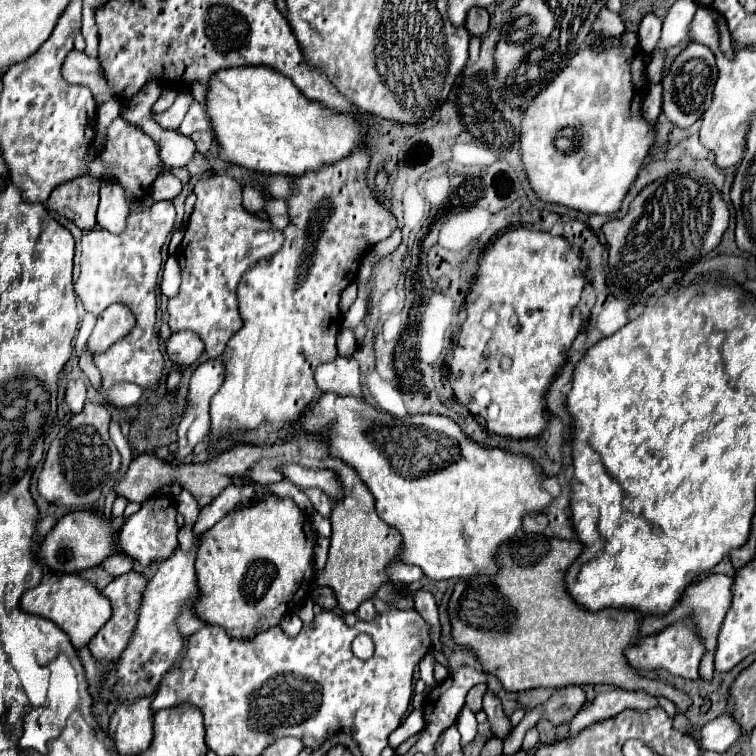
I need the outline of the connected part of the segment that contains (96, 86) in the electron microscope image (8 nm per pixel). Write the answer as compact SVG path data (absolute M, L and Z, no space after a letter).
M75 49L69 51L69 55L65 57L61 75L67 83L89 87L97 103L105 103L113 97L113 91L107 85L107 79L101 71L99 61L95 57L87 57L81 51L75 51Z

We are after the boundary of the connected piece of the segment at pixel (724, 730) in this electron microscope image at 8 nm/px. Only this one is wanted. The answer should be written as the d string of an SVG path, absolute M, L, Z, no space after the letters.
M723 713L717 719L713 719L701 727L701 731L699 731L701 747L705 751L725 753L741 737L739 729L741 727L737 725L737 721L729 713Z

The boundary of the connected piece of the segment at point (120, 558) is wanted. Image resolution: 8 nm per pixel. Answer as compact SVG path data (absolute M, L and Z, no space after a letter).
M115 551L113 555L109 555L109 557L101 563L101 567L103 567L107 573L111 573L113 577L117 577L117 575L121 575L121 573L131 571L131 569L133 569L133 561L127 559L127 555L123 555L121 551Z

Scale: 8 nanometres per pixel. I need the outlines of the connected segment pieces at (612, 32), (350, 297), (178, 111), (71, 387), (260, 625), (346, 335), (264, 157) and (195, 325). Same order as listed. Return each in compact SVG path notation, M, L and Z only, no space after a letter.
M603 9L593 23L593 35L595 37L619 39L625 31L627 31L627 27L625 27L625 21L621 19L621 15L613 13L609 9Z
M351 283L347 289L343 289L343 295L341 295L341 303L339 303L339 307L341 307L341 311L345 313L353 303L355 303L355 299L357 299L357 285L355 283Z
M179 93L179 95L177 95L177 101L175 101L167 111L163 111L163 113L153 113L153 117L155 117L155 121L157 121L163 129L175 131L175 129L181 125L181 121L183 121L183 117L185 117L185 113L187 113L187 109L189 109L191 103L193 103L193 97L191 97L191 95Z
M81 379L77 381L69 381L67 383L67 391L65 391L65 403L69 405L71 415L77 415L83 411L85 405L85 395L87 395L87 387Z
M267 493L261 501L227 513L211 529L199 535L199 549L195 559L199 601L195 613L209 625L219 625L235 639L251 639L269 627L279 625L281 617L309 597L313 585L313 547L315 531L307 515L295 505L291 497L275 497Z
M341 329L339 337L337 337L337 349L339 349L339 355L353 355L355 335L351 329Z
M245 65L215 71L207 83L207 115L213 125L215 141L219 145L219 157L227 163L247 167L251 171L271 173L271 175L303 175L305 171L317 171L325 163L335 163L351 149L355 149L365 133L365 125L347 115L337 115L327 107L315 105L307 99L289 77L283 77L271 67Z
M209 175L203 177L195 185L197 203L189 217L189 225L185 229L185 237L177 249L177 261L181 265L181 289L175 297L169 299L169 327L171 331L193 331L205 343L205 351L211 359L219 357L227 345L227 341L241 329L241 315L237 307L237 283L245 269L259 259L276 253L283 244L284 237L280 230L274 229L267 219L259 219L247 213L241 205L241 185L227 175Z

